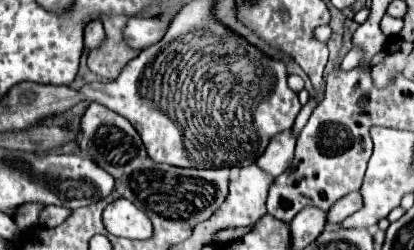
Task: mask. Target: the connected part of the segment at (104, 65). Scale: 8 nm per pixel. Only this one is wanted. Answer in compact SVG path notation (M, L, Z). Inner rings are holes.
M106 18L104 28L106 28L106 42L88 54L88 68L102 76L112 80L114 74L132 58L136 58L140 52L126 46L124 42L124 26L128 18Z

